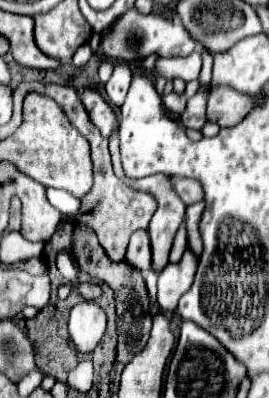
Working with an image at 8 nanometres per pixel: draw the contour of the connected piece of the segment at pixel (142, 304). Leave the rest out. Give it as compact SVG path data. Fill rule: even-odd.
M77 225L73 233L73 257L77 261L77 267L85 273L89 273L93 279L99 279L107 283L115 293L115 305L117 305L117 361L121 365L127 365L133 355L137 355L149 341L151 333L151 307L147 297L147 287L141 277L141 271L129 267L125 261L113 263L105 251L101 249L97 235L85 225Z

